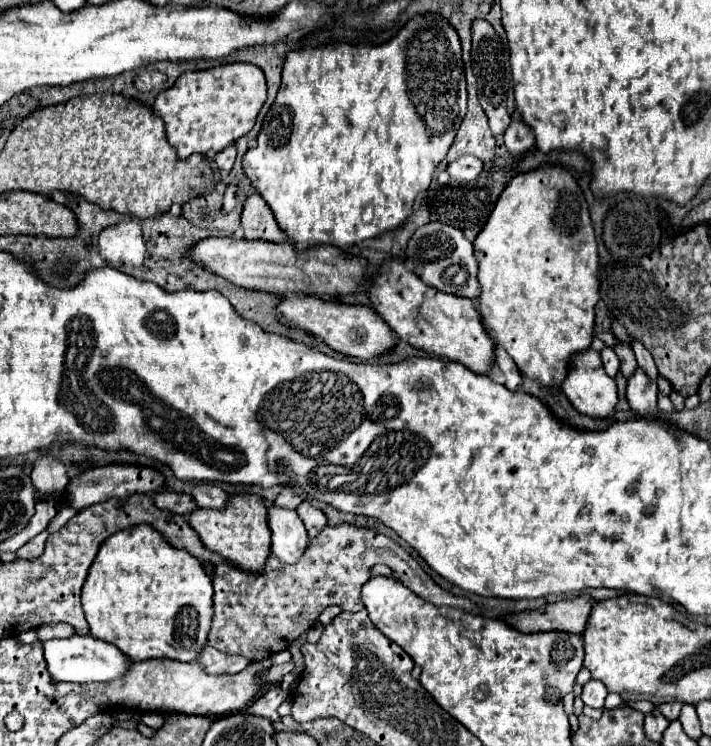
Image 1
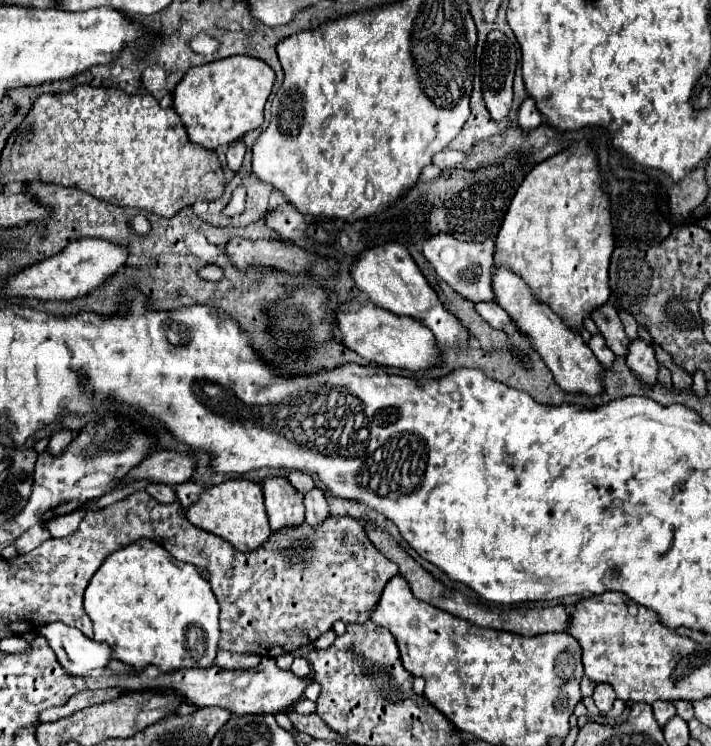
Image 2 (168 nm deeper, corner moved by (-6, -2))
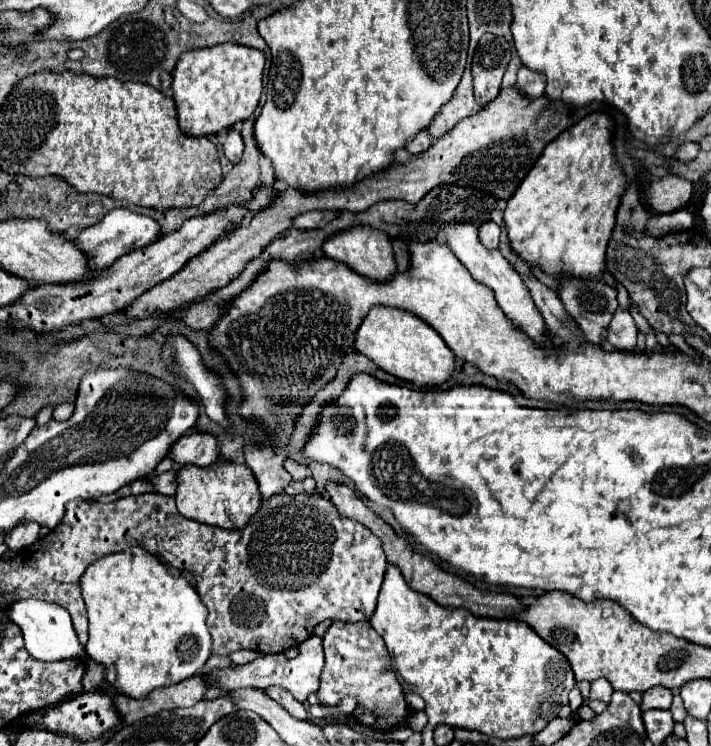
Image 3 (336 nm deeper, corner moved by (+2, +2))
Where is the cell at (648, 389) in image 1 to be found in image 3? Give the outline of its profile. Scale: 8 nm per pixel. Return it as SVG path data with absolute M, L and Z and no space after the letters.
M618 308L608 326L608 334L606 334L608 342L618 350L634 350L636 334L638 334L638 328L636 328L630 312L624 308Z

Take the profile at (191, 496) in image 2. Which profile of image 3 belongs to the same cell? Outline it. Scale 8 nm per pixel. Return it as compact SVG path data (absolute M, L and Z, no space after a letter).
M170 470L170 472L162 472L162 474L154 474L150 478L150 482L154 484L154 490L160 492L160 494L168 494L172 496L176 492L176 472Z

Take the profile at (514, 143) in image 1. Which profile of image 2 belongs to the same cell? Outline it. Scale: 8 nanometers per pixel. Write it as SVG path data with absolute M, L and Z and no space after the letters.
M526 98L524 104L522 104L520 110L518 110L516 126L518 126L524 134L528 134L528 132L536 130L540 124L542 124L542 116L540 116L540 112L536 110L534 100L532 100L532 98Z

